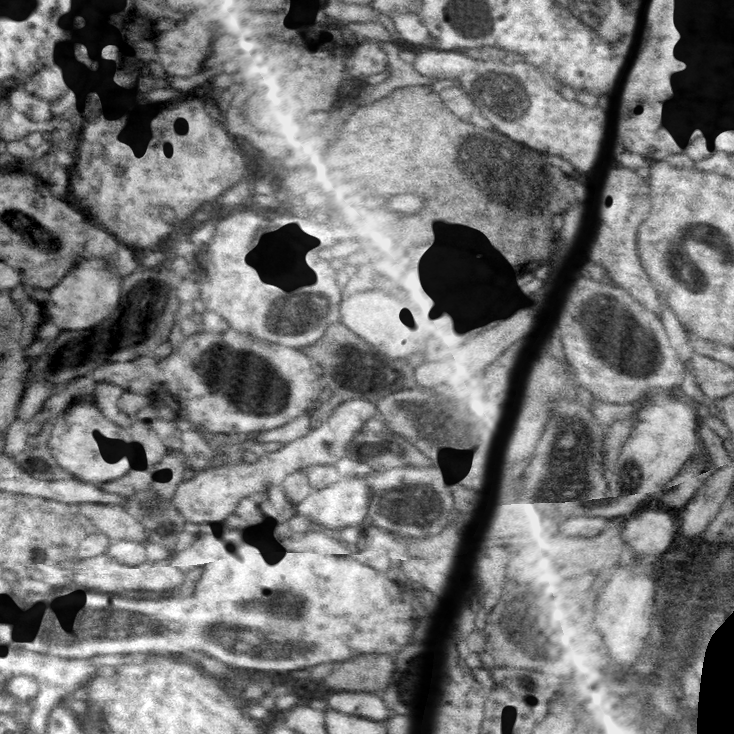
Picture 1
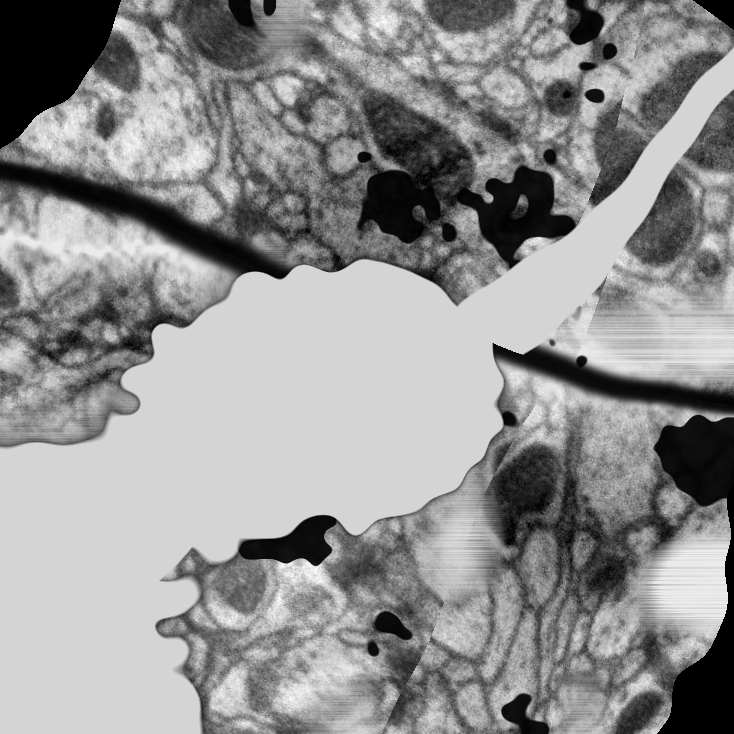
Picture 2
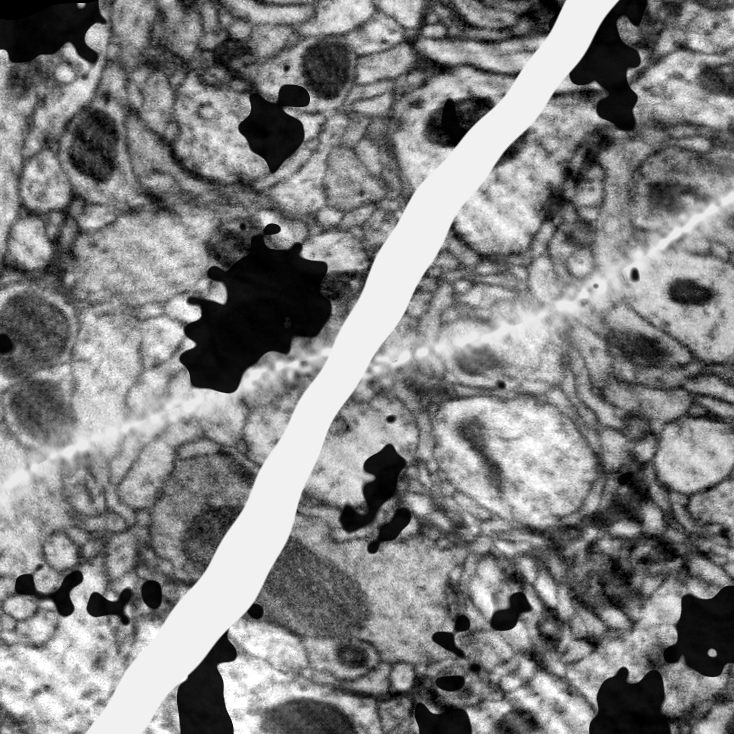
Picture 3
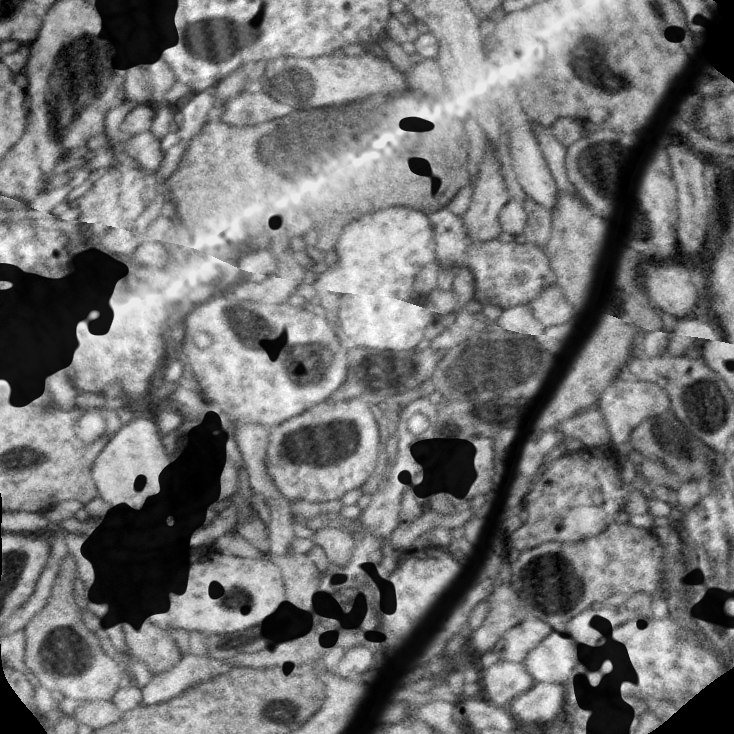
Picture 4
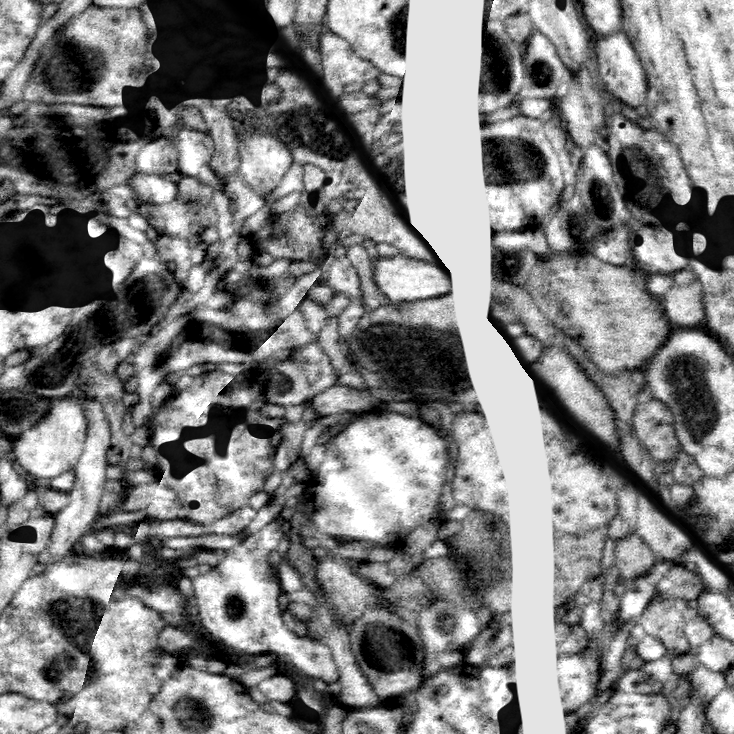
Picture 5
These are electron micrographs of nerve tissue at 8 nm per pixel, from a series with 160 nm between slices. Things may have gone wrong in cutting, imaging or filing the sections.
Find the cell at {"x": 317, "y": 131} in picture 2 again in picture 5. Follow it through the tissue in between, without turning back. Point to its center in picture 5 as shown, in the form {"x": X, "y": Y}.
{"x": 195, "y": 150}

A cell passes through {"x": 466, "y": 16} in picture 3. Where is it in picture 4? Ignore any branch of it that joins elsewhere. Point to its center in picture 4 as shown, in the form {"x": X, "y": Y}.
{"x": 477, "y": 714}

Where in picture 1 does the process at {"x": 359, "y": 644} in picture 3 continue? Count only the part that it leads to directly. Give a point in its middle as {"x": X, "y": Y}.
{"x": 459, "y": 103}

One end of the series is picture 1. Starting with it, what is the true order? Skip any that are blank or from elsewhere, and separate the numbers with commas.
1, 4, 3, 5, 2

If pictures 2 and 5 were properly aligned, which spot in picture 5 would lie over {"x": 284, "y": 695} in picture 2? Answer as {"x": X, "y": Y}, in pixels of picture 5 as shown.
{"x": 484, "y": 714}

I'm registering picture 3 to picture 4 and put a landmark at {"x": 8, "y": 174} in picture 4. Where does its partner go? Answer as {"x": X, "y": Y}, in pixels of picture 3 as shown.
{"x": 567, "y": 721}

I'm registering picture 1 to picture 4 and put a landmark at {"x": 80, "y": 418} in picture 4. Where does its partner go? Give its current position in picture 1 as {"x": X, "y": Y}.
{"x": 78, "y": 217}

